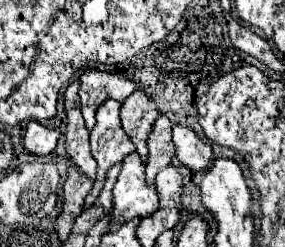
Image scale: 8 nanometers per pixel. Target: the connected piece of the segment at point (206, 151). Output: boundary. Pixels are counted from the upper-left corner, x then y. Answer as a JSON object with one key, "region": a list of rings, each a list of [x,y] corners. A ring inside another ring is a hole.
{"region":[[[173,124],[173,142],[177,148],[177,158],[181,164],[191,170],[207,168],[213,160],[213,148],[205,140],[201,140],[191,128]]]}

